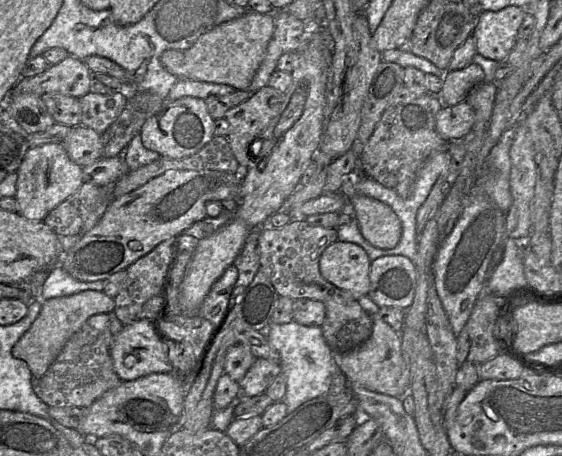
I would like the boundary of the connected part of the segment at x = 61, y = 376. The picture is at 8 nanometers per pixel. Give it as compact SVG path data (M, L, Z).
M109 315L89 317L66 342L47 372L42 377L32 378L38 398L49 407L88 408L104 393L120 385L122 380L114 370L110 354L112 341Z

